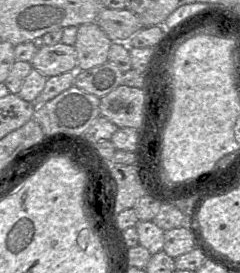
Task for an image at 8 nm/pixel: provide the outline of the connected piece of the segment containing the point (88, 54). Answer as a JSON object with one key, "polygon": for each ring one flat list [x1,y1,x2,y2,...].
{"polygon":[[97,22,80,25,74,44,77,52,77,69,87,70,106,63,111,43]]}

